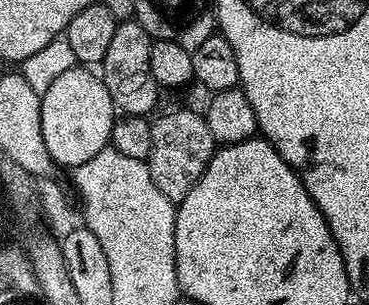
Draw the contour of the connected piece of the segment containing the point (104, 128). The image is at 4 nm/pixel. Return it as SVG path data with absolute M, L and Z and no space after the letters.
M76 67L57 75L40 103L41 131L45 146L56 166L74 167L99 156L108 148L111 132L117 120L117 110L102 76L95 77L90 68Z

